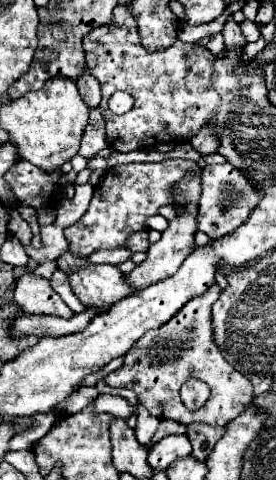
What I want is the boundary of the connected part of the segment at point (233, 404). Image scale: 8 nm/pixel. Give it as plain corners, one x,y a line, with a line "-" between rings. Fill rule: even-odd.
214,283
202,297
188,301
182,313
178,313
178,317
174,317
170,325
162,325
162,329
146,333
146,337
136,341
130,353
124,355
122,367
106,375
106,385
132,389
138,395
140,403
156,419
174,419
184,425
202,421
220,427
236,419
252,403
254,391
252,383
242,373
238,373
214,345
210,309
218,301
218,297
220,297
220,287
-
190,377
202,379
212,391
206,405
200,407
198,411
190,411
180,399
180,387

